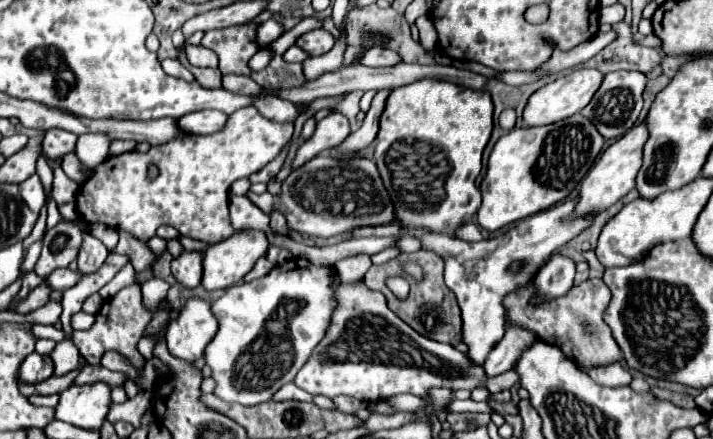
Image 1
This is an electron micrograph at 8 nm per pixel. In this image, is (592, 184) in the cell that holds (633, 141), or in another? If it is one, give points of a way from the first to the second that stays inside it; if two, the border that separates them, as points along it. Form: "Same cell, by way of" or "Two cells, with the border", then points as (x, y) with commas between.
Same cell, by way of (594, 184)

